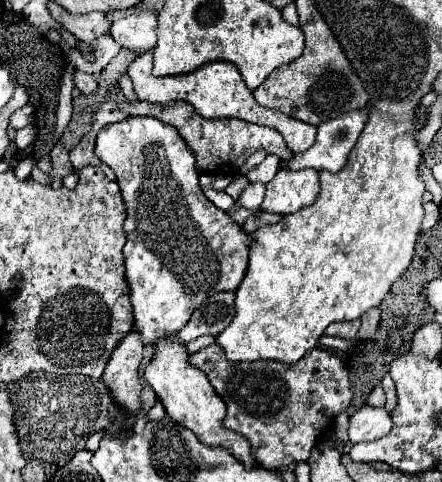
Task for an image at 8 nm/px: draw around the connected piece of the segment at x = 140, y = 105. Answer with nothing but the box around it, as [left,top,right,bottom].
[118,95,293,175]

